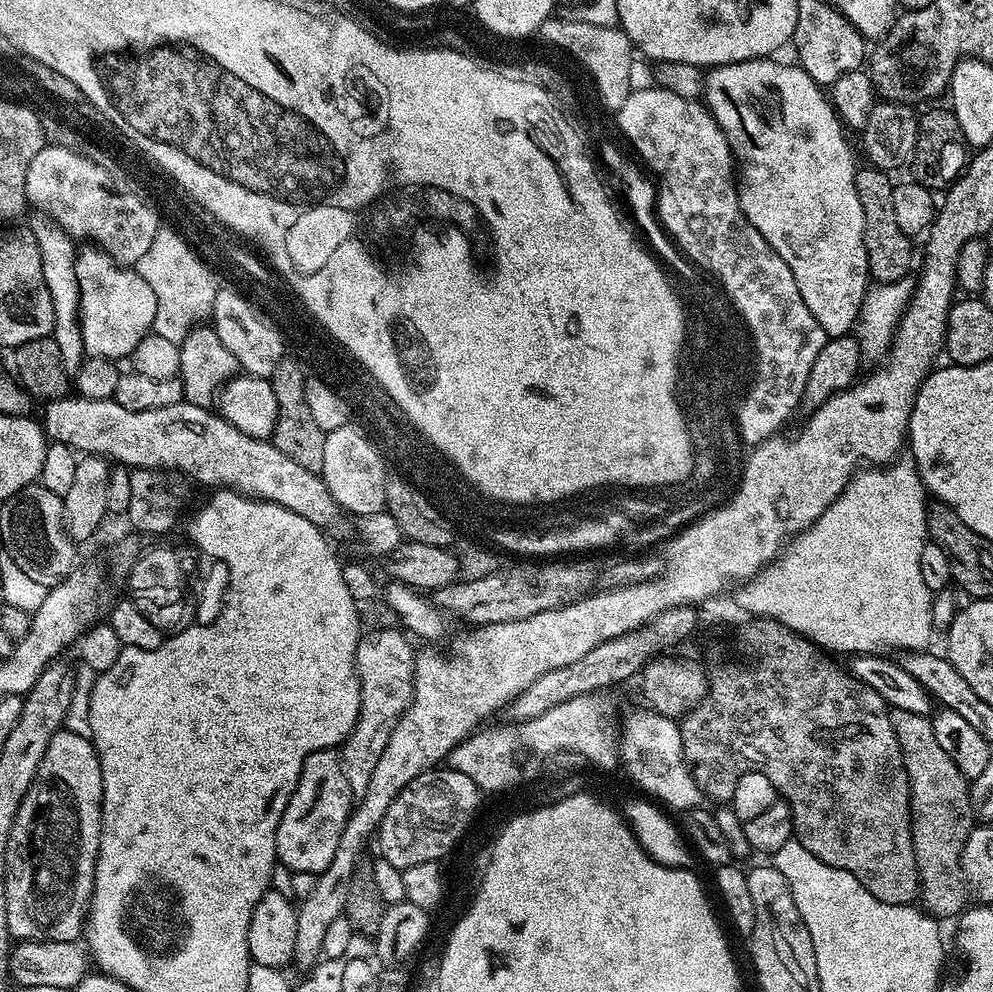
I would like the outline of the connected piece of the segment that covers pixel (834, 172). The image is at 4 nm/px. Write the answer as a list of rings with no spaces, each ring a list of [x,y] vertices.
[[[747,60],[737,64],[717,64],[715,68],[707,69],[704,77],[704,95],[706,107],[712,113],[713,118],[718,122],[720,129],[726,134],[728,145],[734,157],[735,167],[738,169],[738,191],[740,193],[740,205],[742,214],[770,242],[770,246],[790,266],[790,274],[794,274],[794,283],[798,286],[798,294],[802,294],[802,302],[806,302],[806,307],[810,314],[814,314],[814,319],[818,321],[818,326],[828,337],[846,336],[855,329],[862,310],[864,295],[870,287],[870,277],[868,274],[868,259],[866,258],[866,242],[864,241],[864,223],[862,222],[862,202],[858,202],[858,190],[856,189],[856,172],[848,160],[836,160],[832,152],[824,149],[824,132],[820,128],[815,128],[810,121],[804,120],[804,104],[794,97],[788,96],[788,72],[776,62],[757,62]]]

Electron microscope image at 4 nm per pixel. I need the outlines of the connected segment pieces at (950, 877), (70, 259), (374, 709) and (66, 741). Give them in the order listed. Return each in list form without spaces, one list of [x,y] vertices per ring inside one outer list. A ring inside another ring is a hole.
[[[897,708],[891,709],[890,715],[910,782],[912,841],[920,879],[918,900],[923,911],[930,916],[956,918],[966,908],[966,889],[960,859],[966,838],[974,827],[970,781],[960,773],[958,766],[954,766],[954,762],[950,762],[946,750],[942,750],[942,745],[935,740],[928,716],[909,714],[907,710]]]
[[[36,214],[33,217],[30,229],[37,240],[43,277],[53,303],[53,326],[50,335],[52,341],[58,346],[62,366],[68,373],[74,374],[80,368],[80,363],[86,359],[82,342],[82,326],[80,325],[80,287],[76,273],[78,248],[72,238],[68,237],[50,217],[43,214]]]
[[[399,627],[396,628],[365,631],[358,642],[356,677],[360,679],[360,713],[354,730],[339,749],[342,770],[350,782],[353,797],[356,798],[366,794],[366,786],[370,786],[370,774],[374,774],[374,766],[378,766],[378,758],[382,758],[382,750],[386,750],[386,742],[390,742],[394,726],[412,701],[414,666],[418,652],[417,649],[412,649],[413,641]]]
[[[61,730],[50,738],[50,746],[46,746],[46,754],[38,766],[38,774],[26,794],[22,798],[22,806],[18,806],[18,814],[14,826],[10,830],[10,850],[6,854],[6,914],[13,941],[48,941],[48,942],[76,942],[81,939],[86,928],[88,904],[92,900],[94,890],[94,870],[98,858],[98,846],[100,845],[100,819],[102,818],[102,766],[100,755],[96,753],[91,739],[87,736],[79,736],[67,730]]]

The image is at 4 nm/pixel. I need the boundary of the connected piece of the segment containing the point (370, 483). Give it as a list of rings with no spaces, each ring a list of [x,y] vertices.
[[[349,422],[326,434],[320,475],[324,477],[336,505],[345,513],[353,512],[353,517],[359,518],[385,511],[386,486],[390,479],[387,471],[389,469],[380,449],[363,427]]]

